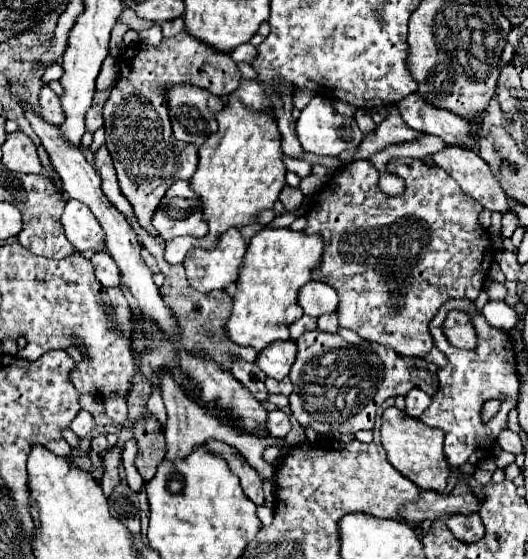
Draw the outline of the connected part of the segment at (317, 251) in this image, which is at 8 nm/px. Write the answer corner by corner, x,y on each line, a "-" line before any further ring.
263,227
251,239
245,263
241,265
237,293
233,295
235,305
227,321
227,333
235,343
251,345
261,351
273,341
289,339
289,325
303,315
303,309
297,303
297,291
311,281
313,267
321,263
323,247
321,235
309,235
289,227

